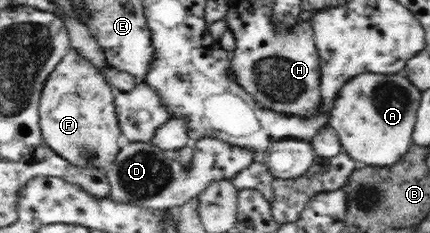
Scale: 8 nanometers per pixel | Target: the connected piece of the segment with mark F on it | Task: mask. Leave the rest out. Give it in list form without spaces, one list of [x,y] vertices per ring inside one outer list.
[[[75,49],[62,58],[54,68],[54,72],[48,74],[50,78],[44,82],[40,94],[38,112],[39,127],[43,141],[58,156],[66,159],[70,164],[80,168],[108,168],[114,162],[115,156],[121,149],[118,146],[118,120],[114,112],[114,97],[112,96],[111,85],[102,74],[85,57],[82,57]]]

